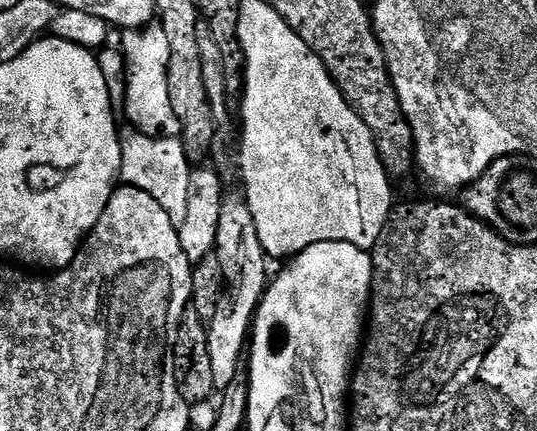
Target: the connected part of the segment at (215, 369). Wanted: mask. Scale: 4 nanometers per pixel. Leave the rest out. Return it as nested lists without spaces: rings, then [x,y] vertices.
[[[253,238],[247,240],[245,243],[245,265],[243,266],[243,277],[241,279],[241,285],[239,289],[232,294],[233,300],[226,304],[221,303],[216,306],[212,321],[209,321],[207,338],[209,339],[209,359],[212,360],[212,372],[213,381],[218,392],[226,392],[227,388],[230,387],[236,380],[238,380],[239,374],[239,363],[241,357],[245,355],[247,344],[249,341],[250,330],[254,324],[255,312],[259,307],[262,297],[266,292],[266,288],[269,284],[269,273],[267,277],[267,263],[266,253],[263,252],[260,246],[260,241]]]

